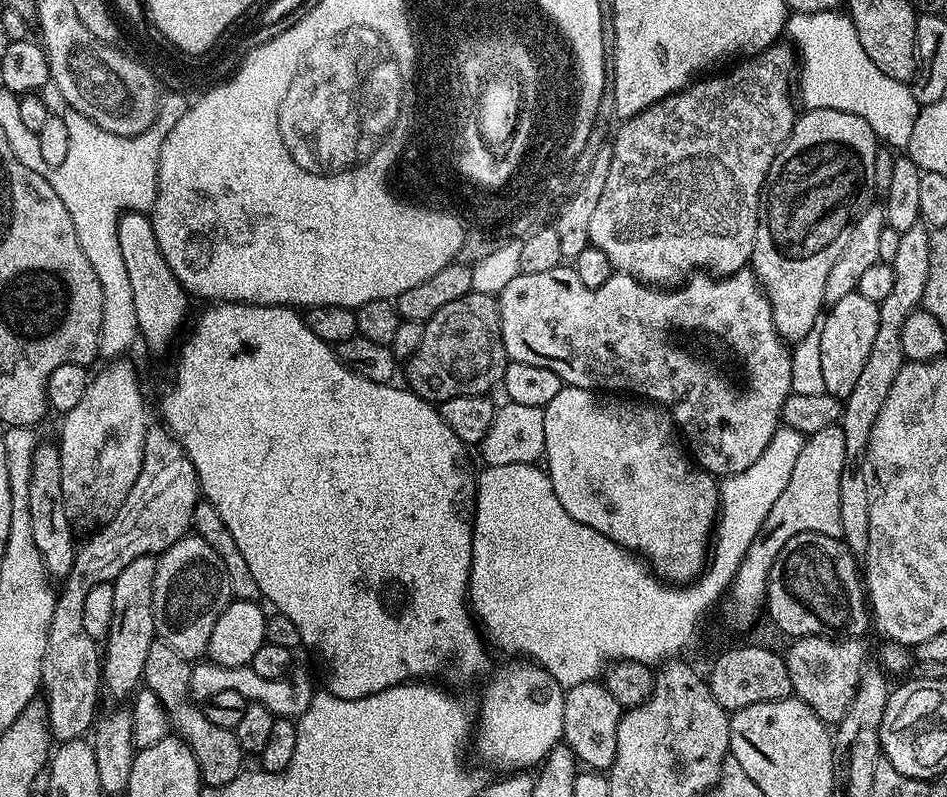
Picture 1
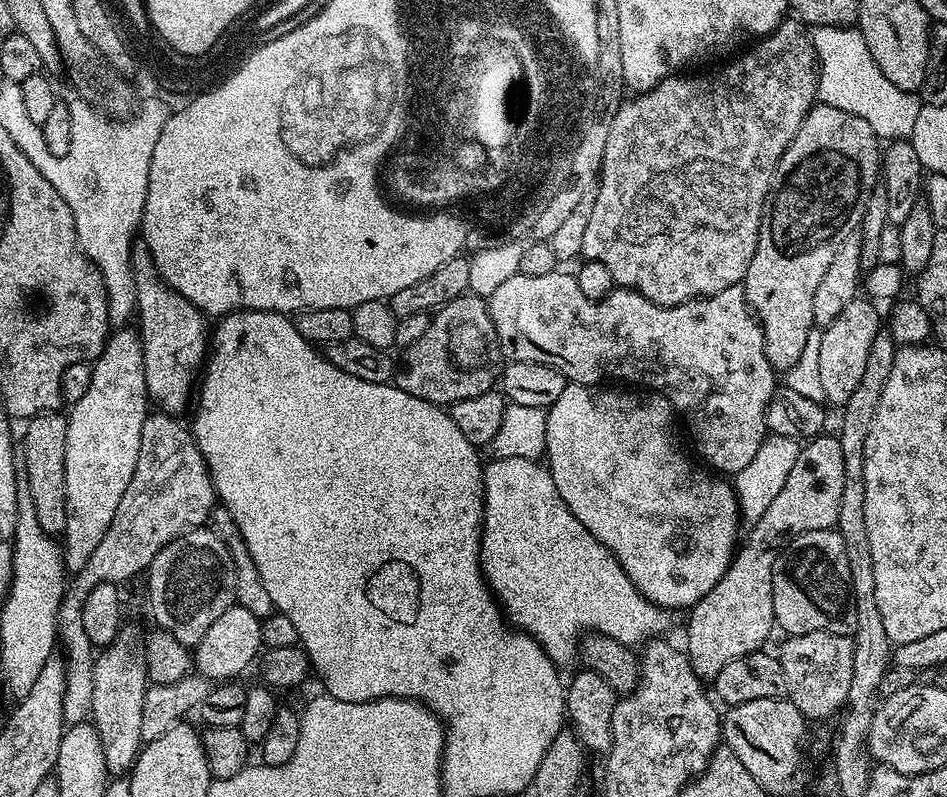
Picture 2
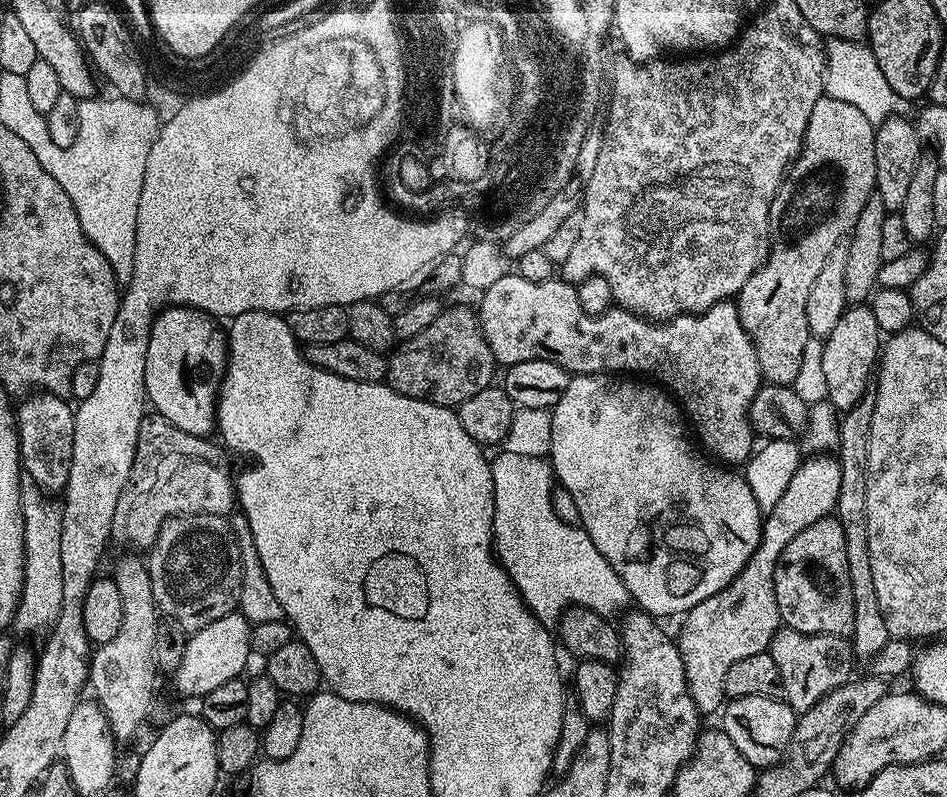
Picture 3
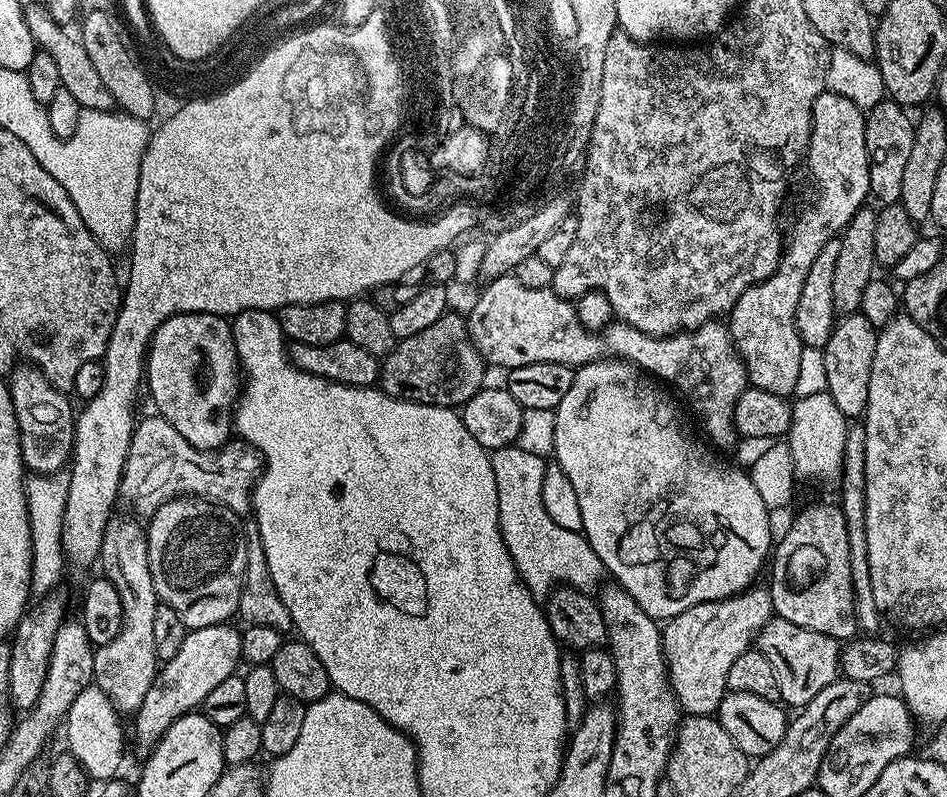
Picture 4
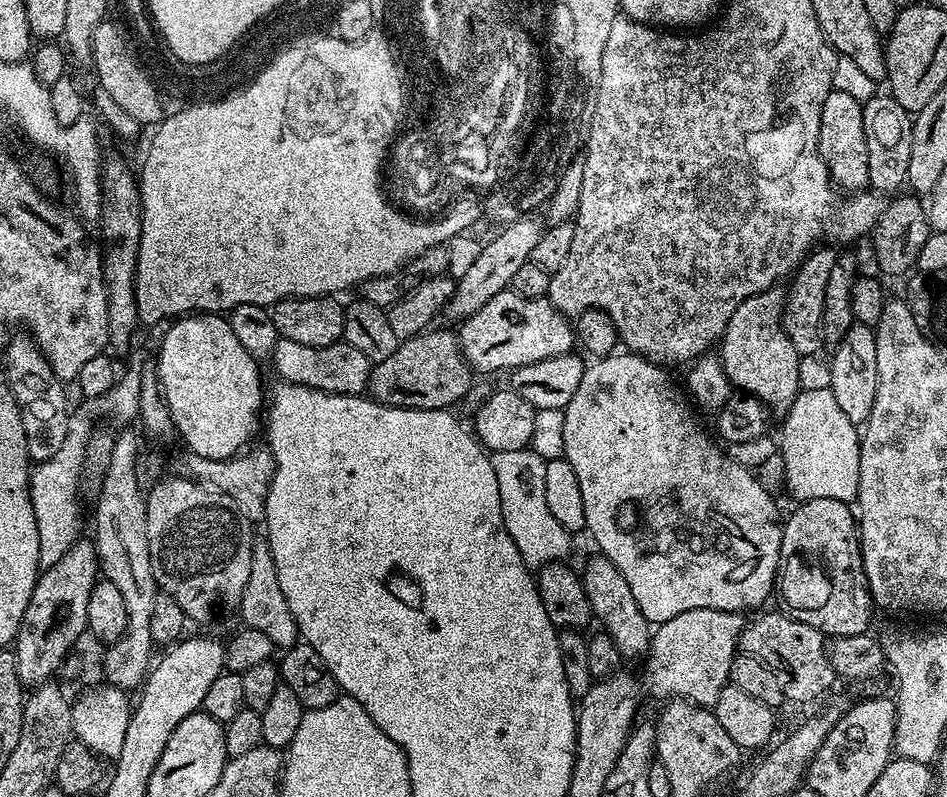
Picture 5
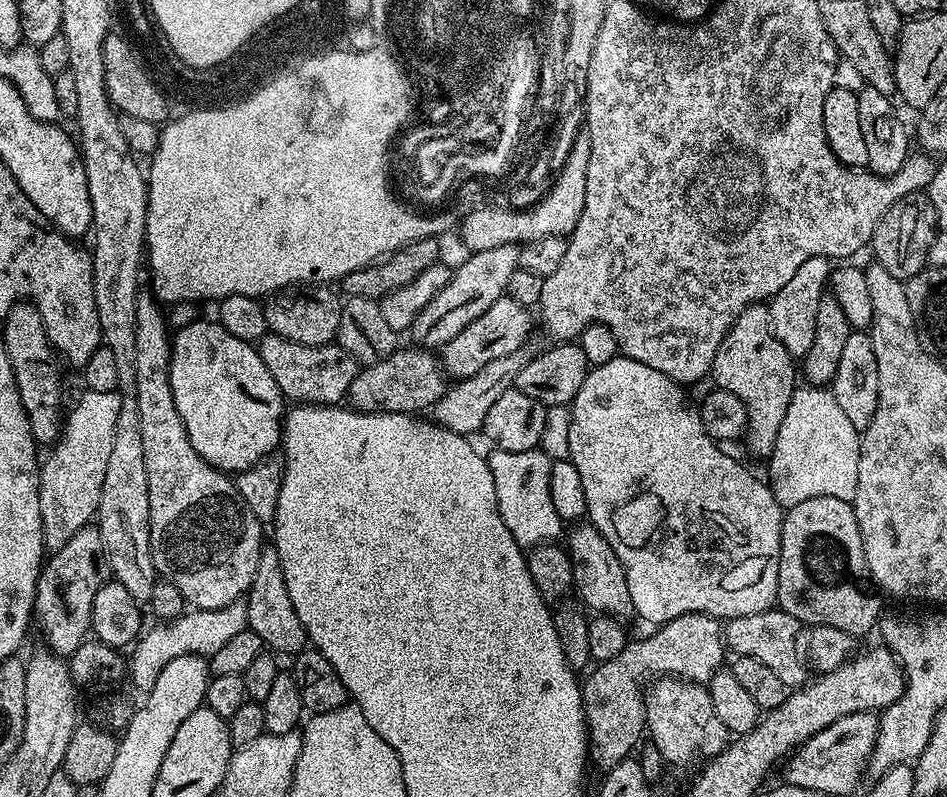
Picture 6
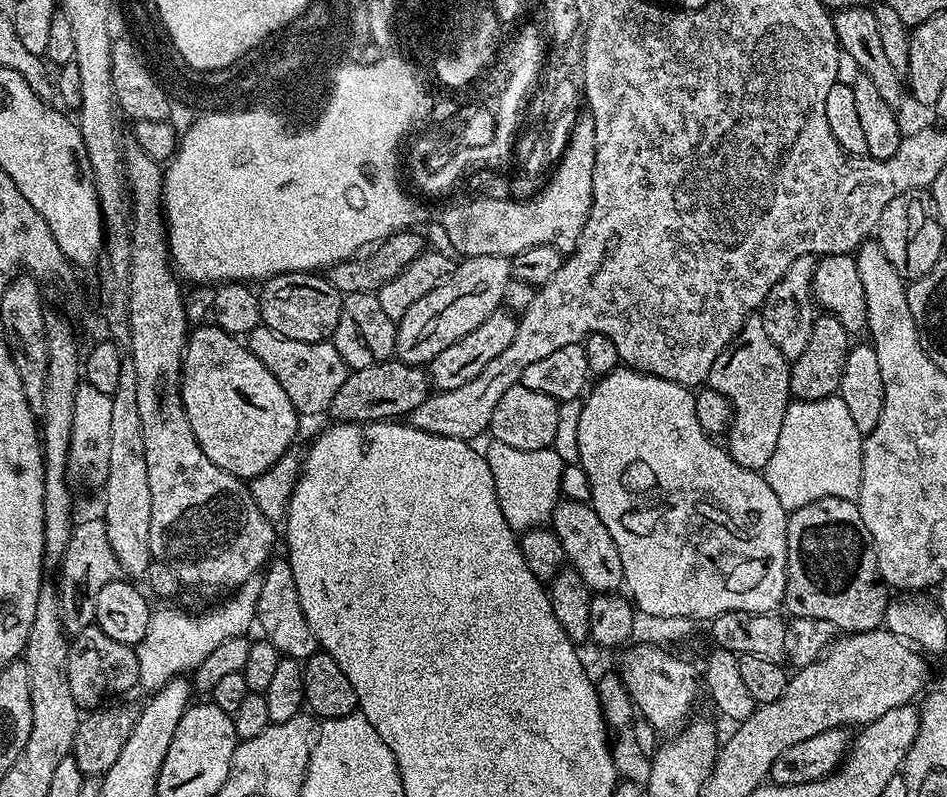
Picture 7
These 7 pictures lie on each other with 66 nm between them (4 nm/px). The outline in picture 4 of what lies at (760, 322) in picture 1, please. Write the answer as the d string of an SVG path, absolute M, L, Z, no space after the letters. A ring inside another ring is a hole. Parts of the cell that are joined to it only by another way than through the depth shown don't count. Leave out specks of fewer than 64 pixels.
M514 274L495 277L487 284L490 285L477 298L472 313L467 313L466 319L468 321L468 333L472 335L477 350L489 365L497 364L498 367L504 368L503 370L511 370L527 364L541 364L542 362L567 364L569 366L593 364L595 360L599 360L605 355L605 340L612 347L611 355L615 359L627 360L628 363L635 364L637 368L642 368L645 372L655 376L665 385L671 386L683 397L686 404L686 399L688 399L689 405L687 404L687 407L689 409L692 407L696 411L696 416L700 419L701 425L699 424L699 427L702 432L702 427L704 427L705 433L703 432L703 435L717 449L728 448L735 440L738 440L734 410L738 398L744 393L745 388L749 387L750 381L748 371L744 369L744 362L736 353L736 343L732 341L727 323L709 322L703 324L701 328L693 328L687 332L677 332L675 336L651 336L629 324L613 322L604 329L601 335L599 332L593 332L586 326L582 326L582 322L576 313L575 303L571 299L562 298L551 288L527 288L522 286L522 282L518 282L518 278Z

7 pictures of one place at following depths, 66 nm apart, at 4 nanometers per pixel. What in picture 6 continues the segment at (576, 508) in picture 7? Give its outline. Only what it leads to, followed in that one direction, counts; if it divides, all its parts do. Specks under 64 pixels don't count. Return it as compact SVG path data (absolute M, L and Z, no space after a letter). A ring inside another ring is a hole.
M583 522L568 536L566 551L572 559L572 587L580 595L579 603L596 614L617 618L633 615L630 586L626 586L626 570L618 562L618 554L591 522ZM584 604L585 605L584 605ZM588 607L588 608L587 608Z

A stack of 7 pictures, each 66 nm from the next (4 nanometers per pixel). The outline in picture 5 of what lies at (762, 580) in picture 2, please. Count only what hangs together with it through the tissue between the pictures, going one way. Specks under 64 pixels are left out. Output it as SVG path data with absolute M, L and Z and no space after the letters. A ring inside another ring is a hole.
M686 610L664 624L655 625L652 641L644 664L644 684L652 692L665 692L668 698L683 698L701 706L715 706L718 694L729 687L730 666L738 655L740 635L746 623L745 617L738 612L719 612L718 610Z

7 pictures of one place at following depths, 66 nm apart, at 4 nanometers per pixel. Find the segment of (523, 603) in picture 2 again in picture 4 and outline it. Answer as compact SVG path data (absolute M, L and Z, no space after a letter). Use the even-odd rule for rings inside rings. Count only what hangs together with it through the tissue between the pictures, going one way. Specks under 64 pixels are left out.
M524 409L522 430L516 444L518 446L495 449L492 465L496 471L502 538L524 585L537 598L551 593L557 586L581 590L599 589L606 576L604 563L598 554L594 554L590 542L583 534L575 527L572 529L559 524L544 505L544 460L540 456L553 455L553 409Z

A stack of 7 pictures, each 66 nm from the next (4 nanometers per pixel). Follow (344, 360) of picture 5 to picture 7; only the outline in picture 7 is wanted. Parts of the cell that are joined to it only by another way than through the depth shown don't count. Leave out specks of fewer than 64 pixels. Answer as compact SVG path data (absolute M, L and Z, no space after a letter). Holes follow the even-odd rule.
M259 324L254 330L246 333L248 349L278 378L278 386L286 390L286 398L296 407L301 417L316 416L319 412L327 413L334 402L334 394L342 390L349 374L348 363L338 354L338 350L329 341L298 342L298 338L286 338L278 330Z

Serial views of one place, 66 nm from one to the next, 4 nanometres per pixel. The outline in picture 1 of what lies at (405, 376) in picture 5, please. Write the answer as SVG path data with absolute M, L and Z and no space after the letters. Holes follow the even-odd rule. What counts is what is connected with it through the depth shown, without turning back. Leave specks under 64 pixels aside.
M477 292L475 295L469 294L462 298L454 298L454 302L442 306L442 310L438 310L438 314L429 318L424 324L422 342L418 346L418 350L406 361L408 391L429 402L458 398L458 394L482 396L491 393L493 391L491 388L495 384L497 387L503 381L504 371L510 362L500 333L500 313L493 308L493 297Z

